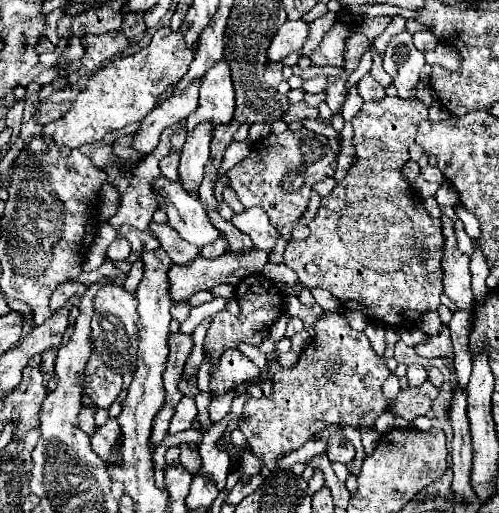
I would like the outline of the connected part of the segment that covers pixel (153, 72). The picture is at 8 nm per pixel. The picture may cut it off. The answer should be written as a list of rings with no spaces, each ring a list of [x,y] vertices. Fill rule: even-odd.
[[[185,24],[177,32],[173,32],[171,28],[159,28],[155,30],[147,48],[131,56],[123,56],[107,64],[105,68],[99,68],[79,92],[65,116],[43,126],[43,136],[53,136],[57,148],[67,156],[69,150],[79,148],[81,144],[101,140],[111,130],[141,122],[147,116],[147,112],[155,108],[159,96],[165,90],[175,88],[189,70],[197,48],[189,48],[185,44],[185,32]]]

